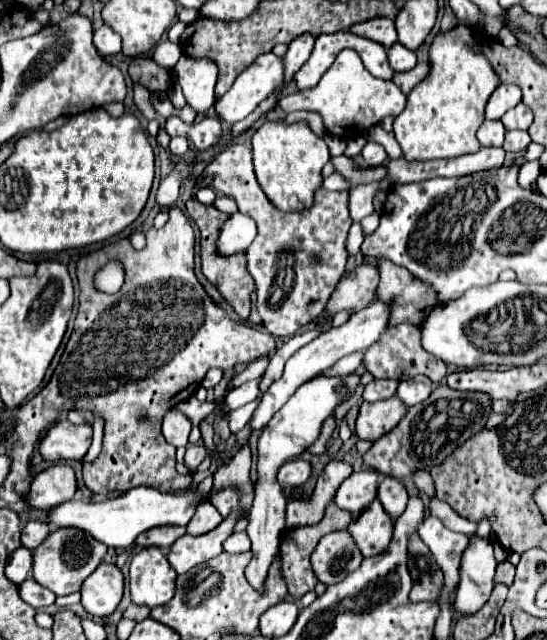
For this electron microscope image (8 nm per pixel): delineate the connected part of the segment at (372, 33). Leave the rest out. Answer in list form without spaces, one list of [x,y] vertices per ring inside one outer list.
[[[377,17],[365,23],[357,23],[349,29],[355,35],[361,35],[365,39],[377,41],[379,45],[383,45],[385,49],[389,49],[395,41],[397,41],[397,31],[395,31],[395,21],[387,19],[387,17]]]

